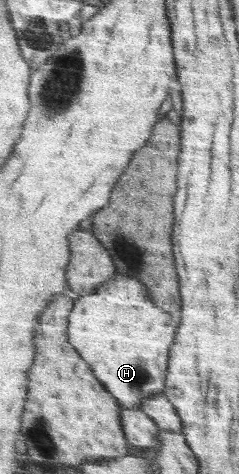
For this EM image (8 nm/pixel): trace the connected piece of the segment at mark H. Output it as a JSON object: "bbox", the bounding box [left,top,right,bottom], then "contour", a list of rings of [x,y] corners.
{"bbox":[70,272,181,411],"contour":[[[118,272],[112,281],[102,285],[97,291],[98,293],[82,297],[76,303],[74,315],[70,317],[72,345],[82,353],[82,357],[86,357],[86,361],[90,361],[90,365],[94,365],[98,377],[104,381],[110,393],[114,393],[122,401],[124,407],[140,411],[146,400],[166,391],[170,356],[174,348],[172,345],[176,345],[176,331],[178,332],[181,320],[158,306],[149,288],[137,277],[128,277],[128,274]]]}

